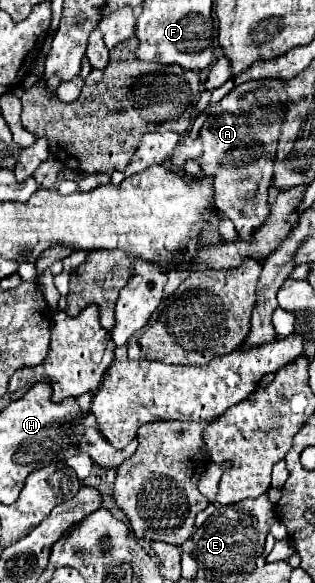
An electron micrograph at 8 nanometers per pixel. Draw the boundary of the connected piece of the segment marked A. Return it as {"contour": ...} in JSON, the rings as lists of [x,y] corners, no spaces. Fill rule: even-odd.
{"contour":[[[261,78],[235,86],[223,96],[199,132],[203,138],[203,174],[215,174],[215,206],[225,218],[233,220],[243,240],[251,240],[269,214],[267,190],[273,178],[275,150],[287,110],[291,108],[285,84],[281,78]],[[253,144],[261,144],[259,152],[247,150]]]}

